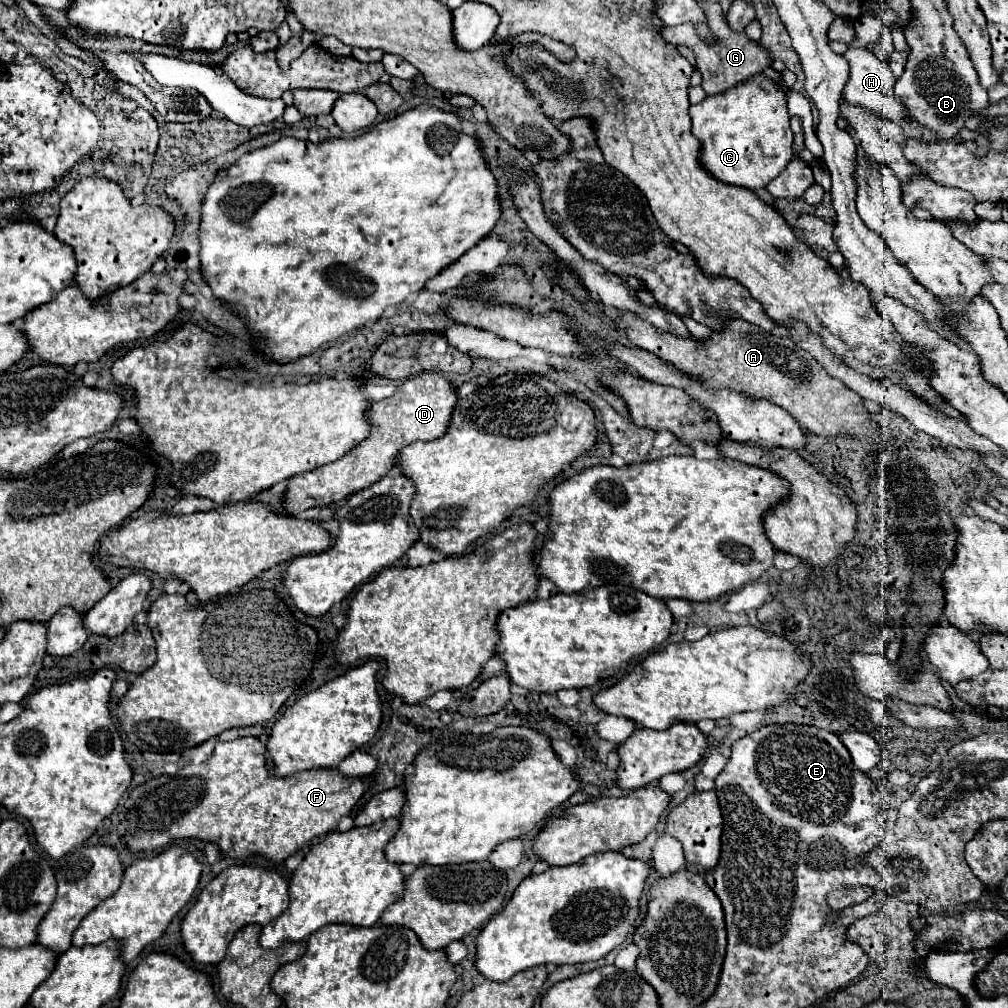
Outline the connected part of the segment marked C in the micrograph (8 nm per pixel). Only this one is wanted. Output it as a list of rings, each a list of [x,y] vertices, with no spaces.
[[[764,73],[722,91],[708,95],[704,101],[690,105],[692,133],[702,143],[700,161],[716,179],[760,189],[766,187],[792,159],[792,129],[786,109],[786,93]]]

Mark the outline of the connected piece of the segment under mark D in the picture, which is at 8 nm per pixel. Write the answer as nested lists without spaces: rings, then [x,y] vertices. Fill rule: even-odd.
[[[426,371],[426,375],[416,375],[414,379],[404,381],[392,397],[382,399],[370,407],[374,431],[370,433],[368,439],[364,439],[358,447],[354,447],[338,461],[326,463],[314,471],[296,475],[288,481],[286,511],[290,515],[300,515],[310,507],[342,501],[354,495],[356,491],[374,485],[392,467],[398,465],[402,447],[414,441],[432,441],[446,435],[446,427],[450,427],[450,415],[456,403],[458,403],[456,385],[438,373]]]

